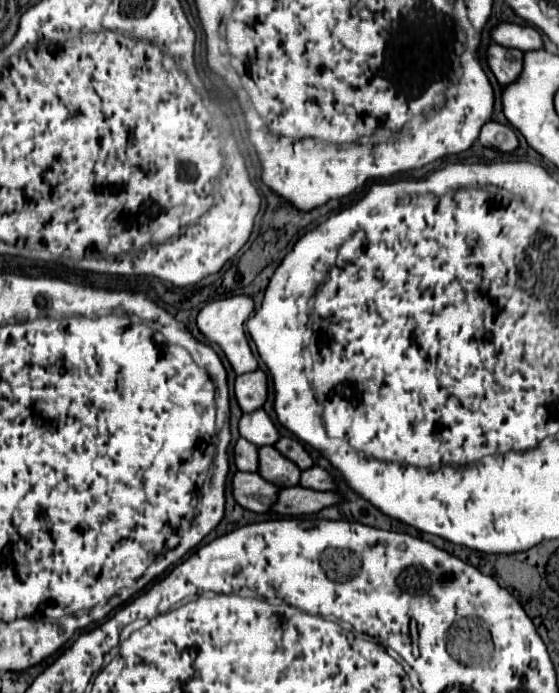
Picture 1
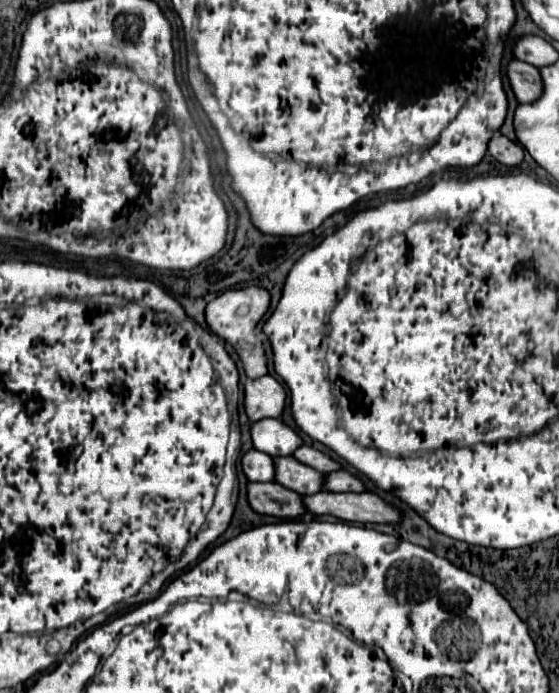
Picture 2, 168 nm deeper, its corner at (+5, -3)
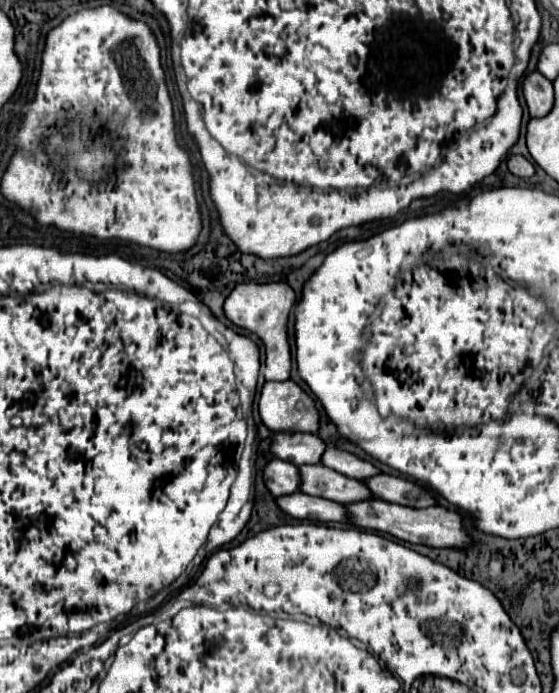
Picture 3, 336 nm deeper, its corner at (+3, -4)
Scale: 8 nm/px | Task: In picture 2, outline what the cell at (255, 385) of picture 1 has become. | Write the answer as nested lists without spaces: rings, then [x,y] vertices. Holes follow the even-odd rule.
[[[271,375],[249,379],[245,383],[245,411],[251,421],[261,421],[265,417],[279,419],[285,409],[285,401],[287,393],[283,385]]]

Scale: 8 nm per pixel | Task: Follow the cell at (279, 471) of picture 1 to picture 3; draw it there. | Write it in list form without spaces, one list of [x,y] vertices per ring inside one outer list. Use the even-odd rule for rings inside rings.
[[[303,464],[299,466],[301,484],[299,490],[311,496],[321,496],[339,504],[349,504],[355,500],[373,498],[367,488],[363,488],[361,480],[347,478],[331,468],[321,464]]]

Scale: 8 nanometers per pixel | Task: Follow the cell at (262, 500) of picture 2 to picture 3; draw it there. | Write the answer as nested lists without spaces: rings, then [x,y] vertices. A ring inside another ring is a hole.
[[[293,492],[293,494],[285,494],[275,498],[277,506],[299,520],[313,520],[313,522],[329,522],[329,520],[337,520],[337,522],[347,522],[345,512],[343,512],[343,504],[325,500],[325,498],[317,498],[317,496],[309,496],[303,492]]]

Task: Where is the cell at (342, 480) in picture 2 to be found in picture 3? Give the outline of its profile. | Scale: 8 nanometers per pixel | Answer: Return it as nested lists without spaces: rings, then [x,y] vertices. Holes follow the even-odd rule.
[[[375,474],[371,478],[365,478],[363,484],[371,490],[375,498],[383,498],[387,502],[397,502],[397,504],[413,506],[413,508],[435,506],[435,496],[431,490],[421,488],[419,484],[405,478]]]

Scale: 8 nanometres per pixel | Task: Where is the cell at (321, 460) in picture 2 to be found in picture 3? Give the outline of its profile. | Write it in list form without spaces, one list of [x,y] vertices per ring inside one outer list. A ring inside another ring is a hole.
[[[327,448],[321,456],[321,464],[339,472],[339,474],[343,474],[343,476],[357,478],[357,480],[379,474],[379,470],[371,462],[363,462],[357,456],[353,456],[349,452],[343,452],[339,448]]]

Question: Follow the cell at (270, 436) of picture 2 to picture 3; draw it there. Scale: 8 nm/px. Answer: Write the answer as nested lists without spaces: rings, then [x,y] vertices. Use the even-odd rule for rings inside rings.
[[[273,432],[271,454],[291,462],[295,466],[301,464],[317,464],[319,456],[325,452],[325,442],[309,432]]]

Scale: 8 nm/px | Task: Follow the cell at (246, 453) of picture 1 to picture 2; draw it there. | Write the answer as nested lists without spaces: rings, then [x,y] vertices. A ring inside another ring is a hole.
[[[251,449],[243,455],[243,471],[253,483],[269,483],[275,481],[275,463],[273,457]]]

